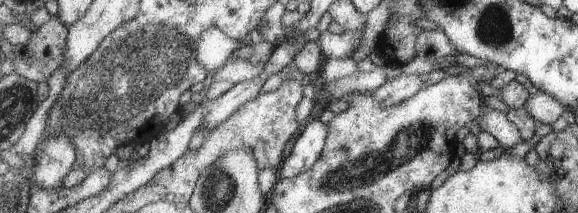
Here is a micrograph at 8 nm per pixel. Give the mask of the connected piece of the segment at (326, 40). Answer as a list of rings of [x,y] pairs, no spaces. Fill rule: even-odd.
[[[323,29],[317,40],[321,54],[325,56],[325,59],[351,57],[357,47],[362,45],[362,31],[363,29],[361,31],[346,31],[338,35]]]

